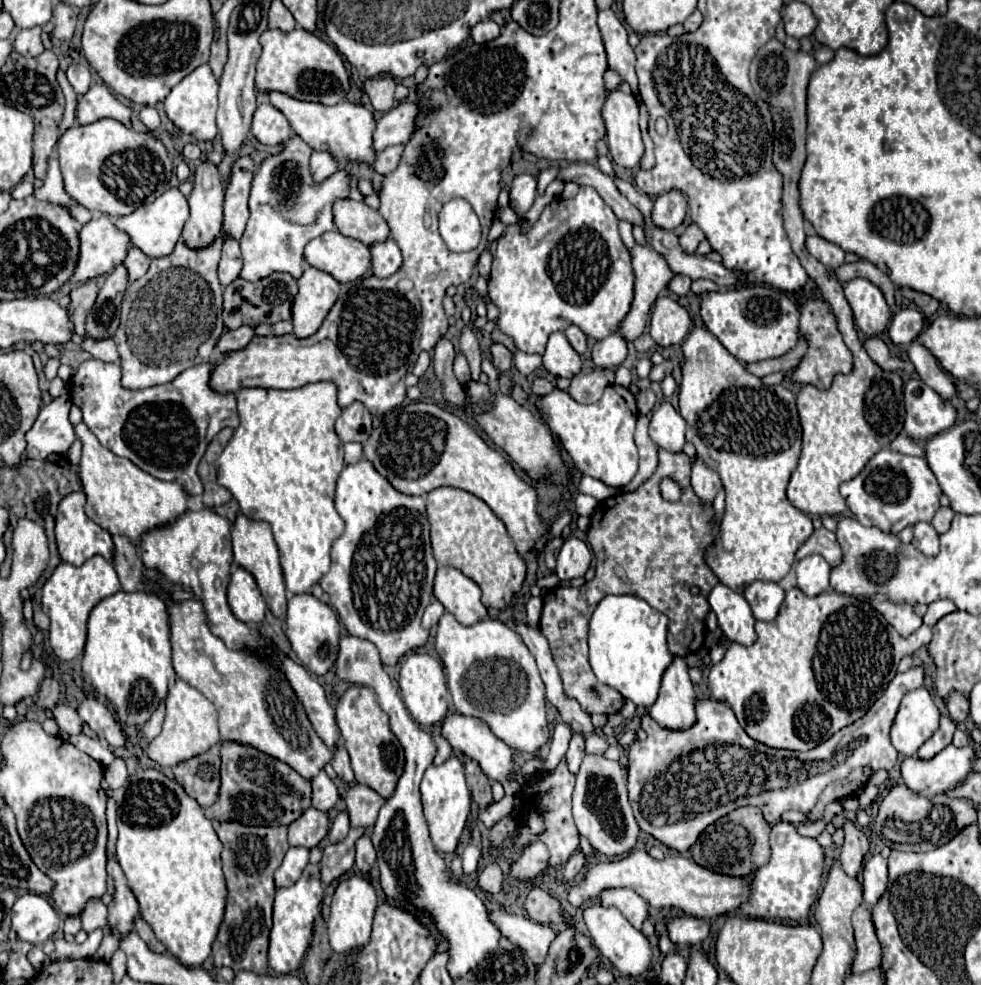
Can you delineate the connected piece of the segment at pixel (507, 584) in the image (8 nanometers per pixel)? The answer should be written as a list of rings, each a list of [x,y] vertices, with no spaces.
[[[438,487],[428,493],[428,521],[434,547],[434,559],[438,565],[456,567],[482,589],[482,603],[486,607],[504,609],[514,593],[520,591],[526,577],[526,565],[514,549],[504,523],[494,511],[476,495],[456,489]]]

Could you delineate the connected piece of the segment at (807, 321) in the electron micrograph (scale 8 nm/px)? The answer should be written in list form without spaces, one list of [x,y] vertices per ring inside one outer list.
[[[808,299],[800,309],[800,331],[808,339],[808,353],[800,361],[800,365],[792,371],[792,379],[802,385],[816,385],[818,389],[828,389],[834,375],[852,371],[852,351],[842,341],[842,335],[836,327],[836,317],[828,309],[828,303],[822,299]]]

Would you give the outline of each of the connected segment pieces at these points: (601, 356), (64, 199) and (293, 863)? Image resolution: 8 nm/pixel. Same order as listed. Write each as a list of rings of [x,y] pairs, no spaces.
[[[616,327],[608,337],[600,339],[592,347],[592,361],[600,369],[616,369],[624,363],[628,355],[628,341],[622,335],[622,329]]]
[[[50,159],[50,169],[44,179],[44,185],[40,189],[34,189],[34,197],[40,201],[50,201],[50,203],[60,203],[64,207],[70,205],[70,197],[64,191],[64,181],[62,173],[58,169],[58,159]]]
[[[290,847],[284,855],[282,865],[274,873],[276,887],[294,885],[300,879],[306,865],[308,865],[308,849],[306,847]]]

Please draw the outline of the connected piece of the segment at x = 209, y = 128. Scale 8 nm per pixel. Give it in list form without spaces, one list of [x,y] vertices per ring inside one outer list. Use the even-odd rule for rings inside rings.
[[[200,65],[190,75],[186,75],[178,85],[172,87],[168,97],[164,99],[164,109],[168,119],[184,133],[194,135],[200,141],[212,141],[218,133],[216,129],[216,109],[218,109],[218,81],[212,75],[212,69]]]

